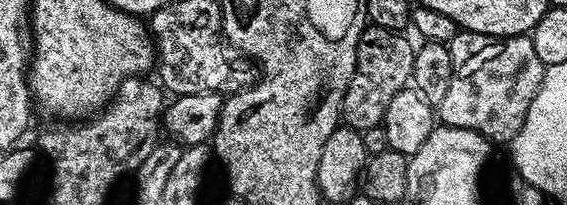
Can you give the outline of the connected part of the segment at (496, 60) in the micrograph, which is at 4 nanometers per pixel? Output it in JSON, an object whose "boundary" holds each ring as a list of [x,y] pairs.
{"boundary":[[[458,30],[454,39],[447,44],[453,58],[453,76],[450,89],[439,106],[439,119],[444,126],[471,129],[479,133],[490,144],[512,144],[519,129],[523,129],[527,109],[531,109],[531,101],[535,93],[539,93],[541,82],[545,76],[545,64],[539,61],[535,53],[535,45],[529,35],[508,35],[501,39],[497,35],[484,35],[474,31]]]}

